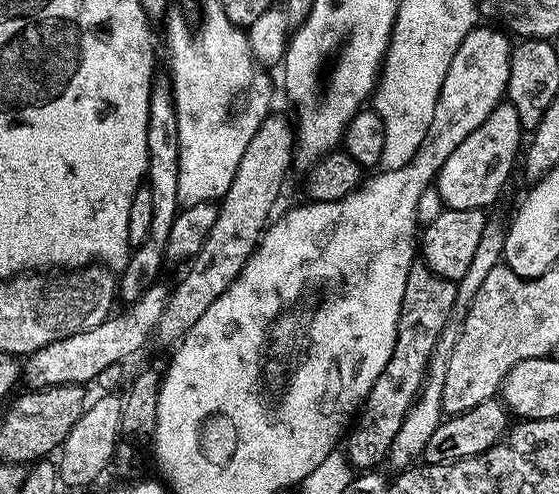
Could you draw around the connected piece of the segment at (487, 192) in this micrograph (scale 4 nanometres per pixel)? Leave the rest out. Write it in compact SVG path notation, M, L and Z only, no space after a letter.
M502 102L459 146L455 146L455 151L447 162L437 171L435 190L441 196L442 205L445 208L455 210L475 210L476 208L488 209L488 204L493 204L497 200L497 195L501 192L501 187L509 180L509 175L513 172L513 163L518 163L519 153L523 148L523 129L519 122L519 114L515 106L508 102Z

